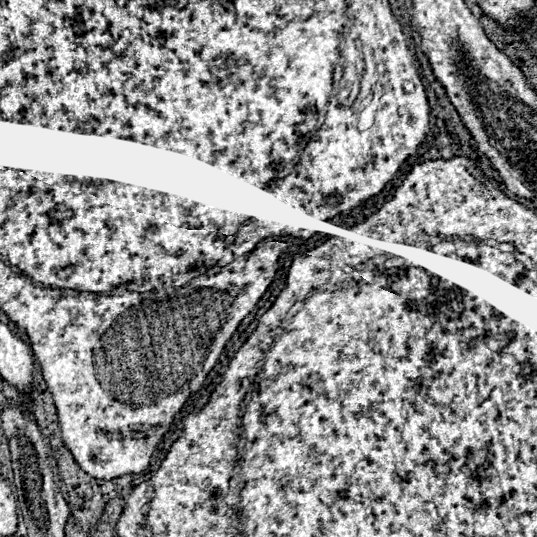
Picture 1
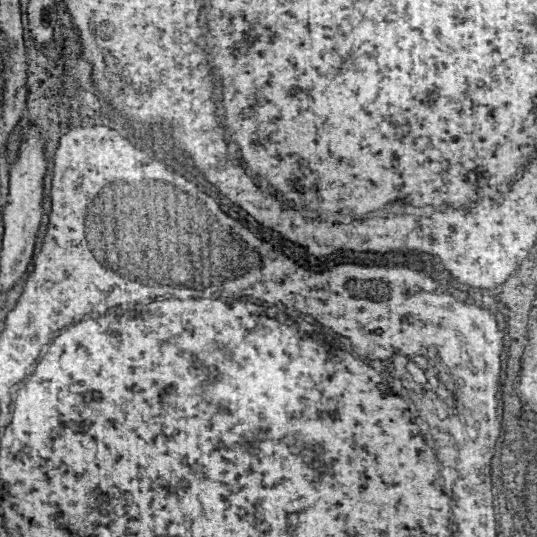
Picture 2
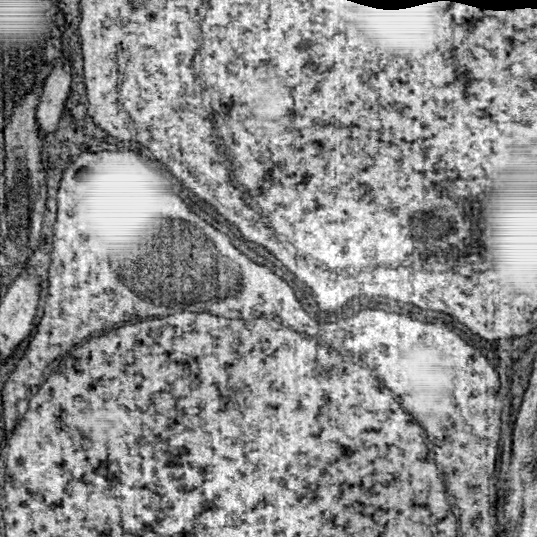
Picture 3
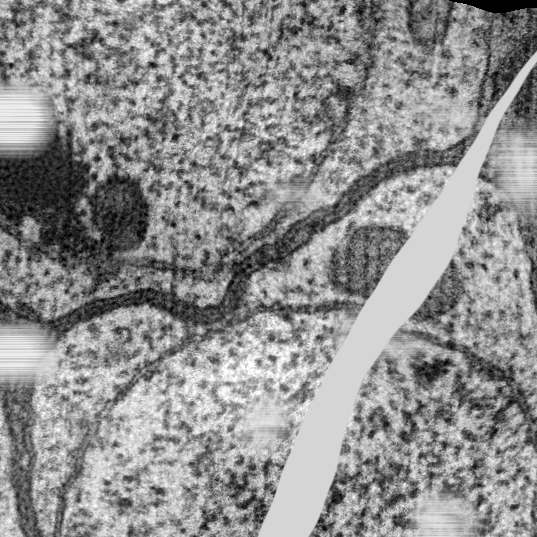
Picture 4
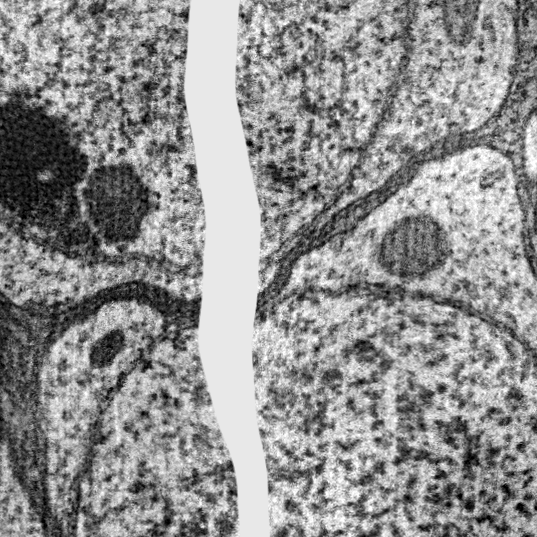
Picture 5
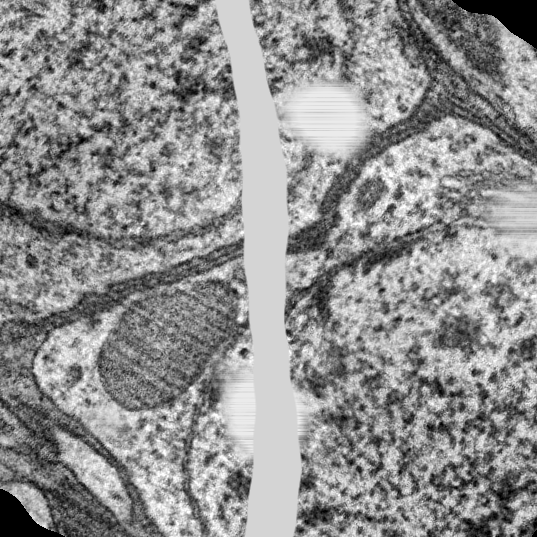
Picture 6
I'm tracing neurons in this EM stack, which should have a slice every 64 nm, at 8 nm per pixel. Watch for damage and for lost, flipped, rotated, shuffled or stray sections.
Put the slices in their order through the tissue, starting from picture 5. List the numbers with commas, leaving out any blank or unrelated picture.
5, 4, 3, 1, 6, 2

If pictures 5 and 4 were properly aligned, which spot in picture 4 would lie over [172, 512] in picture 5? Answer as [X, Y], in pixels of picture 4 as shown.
[165, 526]

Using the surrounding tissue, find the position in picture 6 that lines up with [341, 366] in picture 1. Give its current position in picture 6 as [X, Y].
[181, 168]

